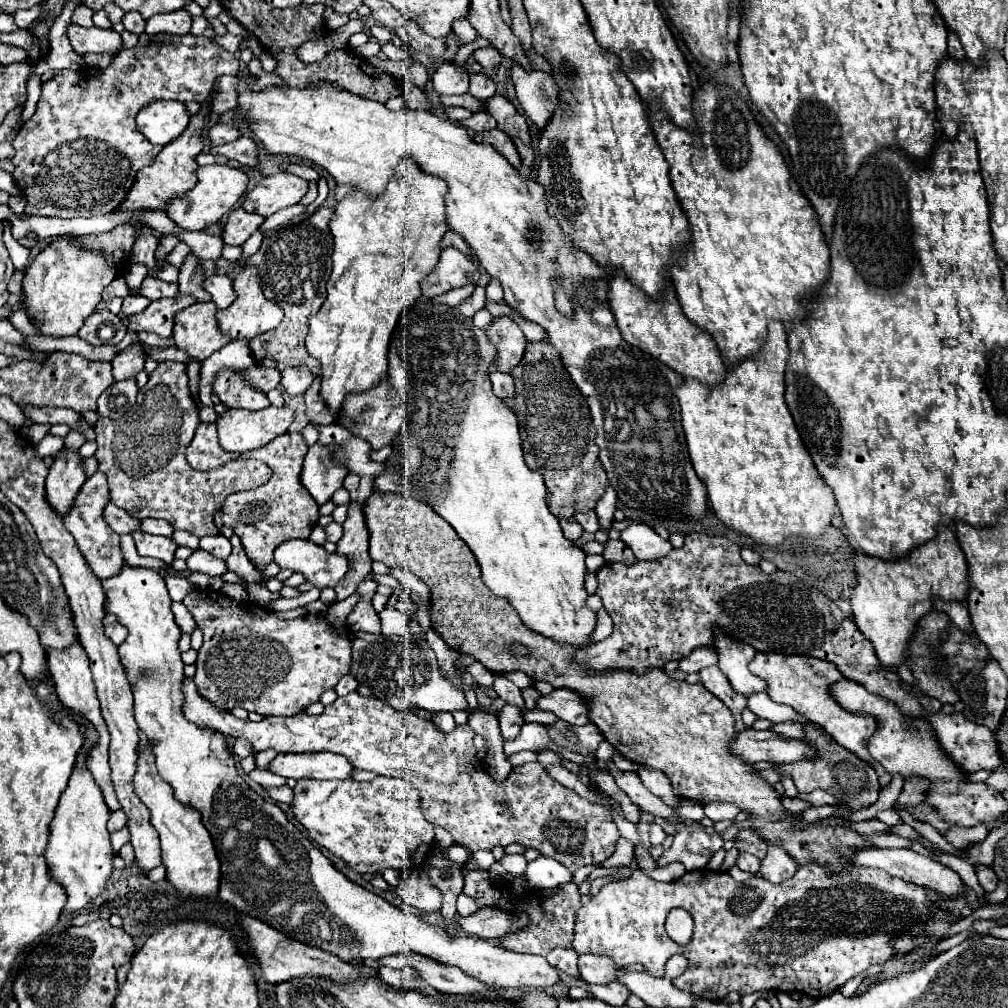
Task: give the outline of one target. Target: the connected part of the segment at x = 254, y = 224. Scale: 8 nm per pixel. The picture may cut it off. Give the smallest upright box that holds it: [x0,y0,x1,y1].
[223,208,265,246]

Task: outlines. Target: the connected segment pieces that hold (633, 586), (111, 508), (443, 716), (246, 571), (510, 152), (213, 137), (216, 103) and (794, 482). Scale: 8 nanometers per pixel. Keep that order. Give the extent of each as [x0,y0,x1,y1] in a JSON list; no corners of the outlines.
[[575,534,1003,774],[105,502,141,534],[433,712,455,732],[227,536,261,584],[473,128,521,168],[209,122,241,146],[213,76,239,112],[677,320,835,546]]

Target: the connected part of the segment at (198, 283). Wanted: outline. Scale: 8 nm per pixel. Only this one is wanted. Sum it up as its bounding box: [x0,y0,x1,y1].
[177,252,211,302]

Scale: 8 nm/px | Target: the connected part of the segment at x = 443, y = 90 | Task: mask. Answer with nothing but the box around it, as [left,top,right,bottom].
[431,62,469,94]

